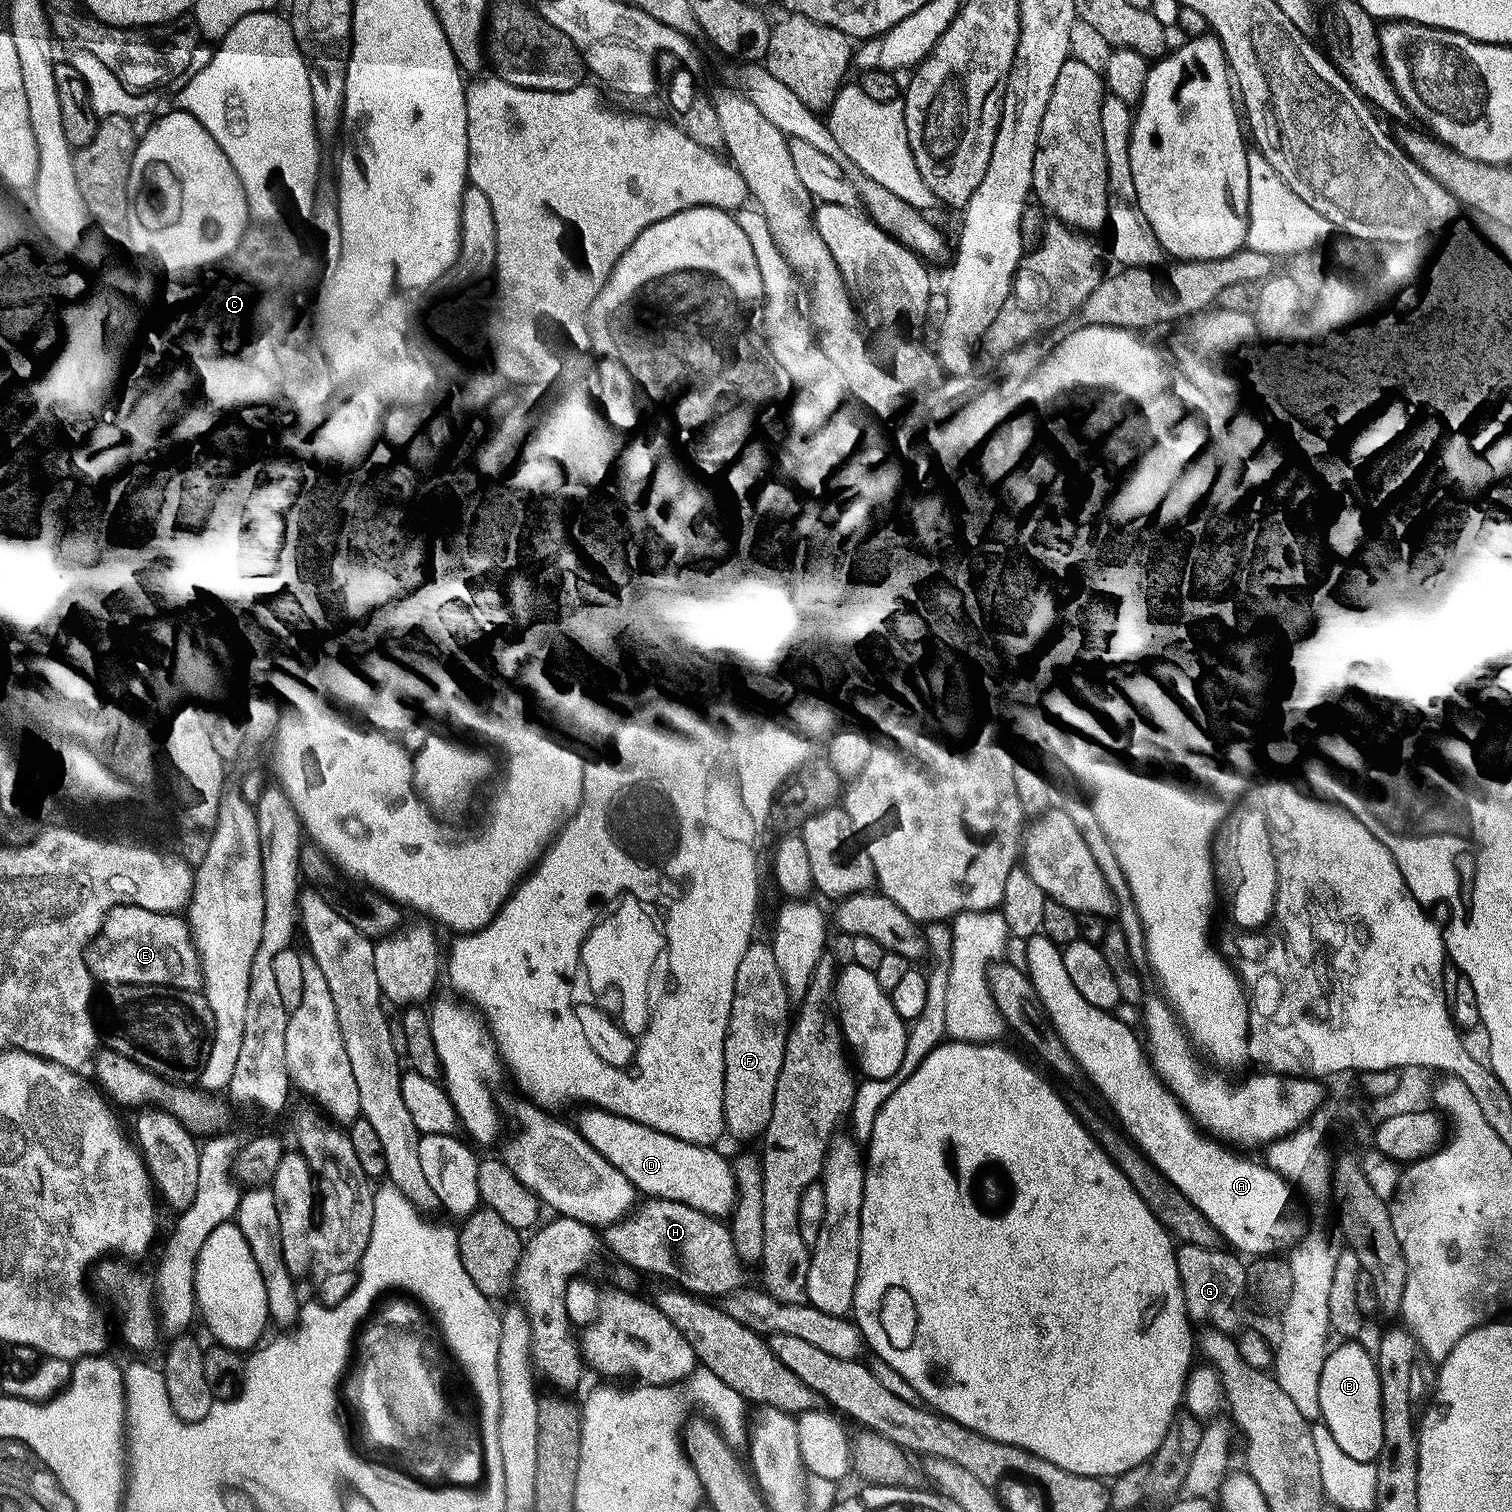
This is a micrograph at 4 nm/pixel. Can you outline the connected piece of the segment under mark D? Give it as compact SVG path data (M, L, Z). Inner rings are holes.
M585 1107L584 1113L574 1121L574 1127L583 1140L598 1154L616 1167L624 1177L635 1186L637 1193L657 1200L682 1202L707 1216L724 1218L736 1205L736 1183L729 1157L715 1152L717 1149L702 1144L688 1144L685 1140L674 1138L665 1132L647 1128L645 1124L634 1122L625 1116L616 1116L601 1108Z

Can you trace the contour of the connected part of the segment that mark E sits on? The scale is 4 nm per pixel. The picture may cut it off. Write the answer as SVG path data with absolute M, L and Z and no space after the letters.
M116 904L109 910L84 954L84 961L101 985L155 984L162 988L185 988L188 992L200 992L204 987L187 919L133 904Z

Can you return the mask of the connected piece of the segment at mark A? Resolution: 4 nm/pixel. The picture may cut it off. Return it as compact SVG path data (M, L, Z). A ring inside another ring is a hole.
M1037 934L1025 939L1022 946L1022 964L1032 980L1034 990L1038 990L1038 998L1042 998L1044 1013L1048 1015L1054 1030L1062 1038L1066 1050L1070 1050L1074 1062L1078 1062L1087 1083L1092 1083L1100 1091L1101 1098L1112 1107L1117 1120L1115 1123L1122 1129L1123 1135L1206 1216L1215 1226L1219 1237L1224 1242L1233 1244L1232 1248L1237 1253L1245 1257L1259 1258L1279 1253L1279 1248L1291 1249L1292 1243L1300 1234L1301 1217L1295 1211L1288 1212L1288 1204L1290 1205L1292 1200L1292 1190L1288 1181L1259 1159L1247 1160L1244 1156L1235 1156L1232 1153L1235 1151L1231 1147L1225 1146L1219 1139L1209 1138L1197 1127L1192 1117L1185 1112L1183 1104L1156 1075L1149 1053L1142 1047L1141 1037L1139 1040L1135 1036L1137 1033L1134 1029L1123 1024L1109 1009L1090 1006L1090 1002L1086 1002L1082 994L1078 994L1074 982L1070 982L1070 974L1066 974L1066 962L1061 945L1050 942L1050 938L1042 934Z

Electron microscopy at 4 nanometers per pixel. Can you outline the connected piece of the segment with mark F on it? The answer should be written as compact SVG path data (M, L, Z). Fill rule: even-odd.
M771 943L748 945L734 978L734 1002L730 1006L724 1039L724 1126L736 1140L763 1137L774 1110L774 1090L782 1070L790 1027L790 1003L778 972Z

